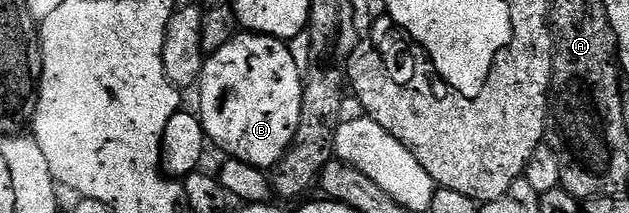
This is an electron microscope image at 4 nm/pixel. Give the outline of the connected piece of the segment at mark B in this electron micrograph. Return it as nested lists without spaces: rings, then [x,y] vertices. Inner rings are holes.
[[[243,31],[232,38],[228,46],[220,46],[215,52],[205,57],[202,66],[202,79],[196,85],[198,92],[197,115],[206,131],[206,139],[211,145],[226,151],[227,157],[248,162],[263,170],[273,169],[282,160],[296,126],[300,126],[300,106],[302,105],[302,86],[304,72],[298,69],[294,56],[290,53],[291,45],[275,36],[260,36]]]

